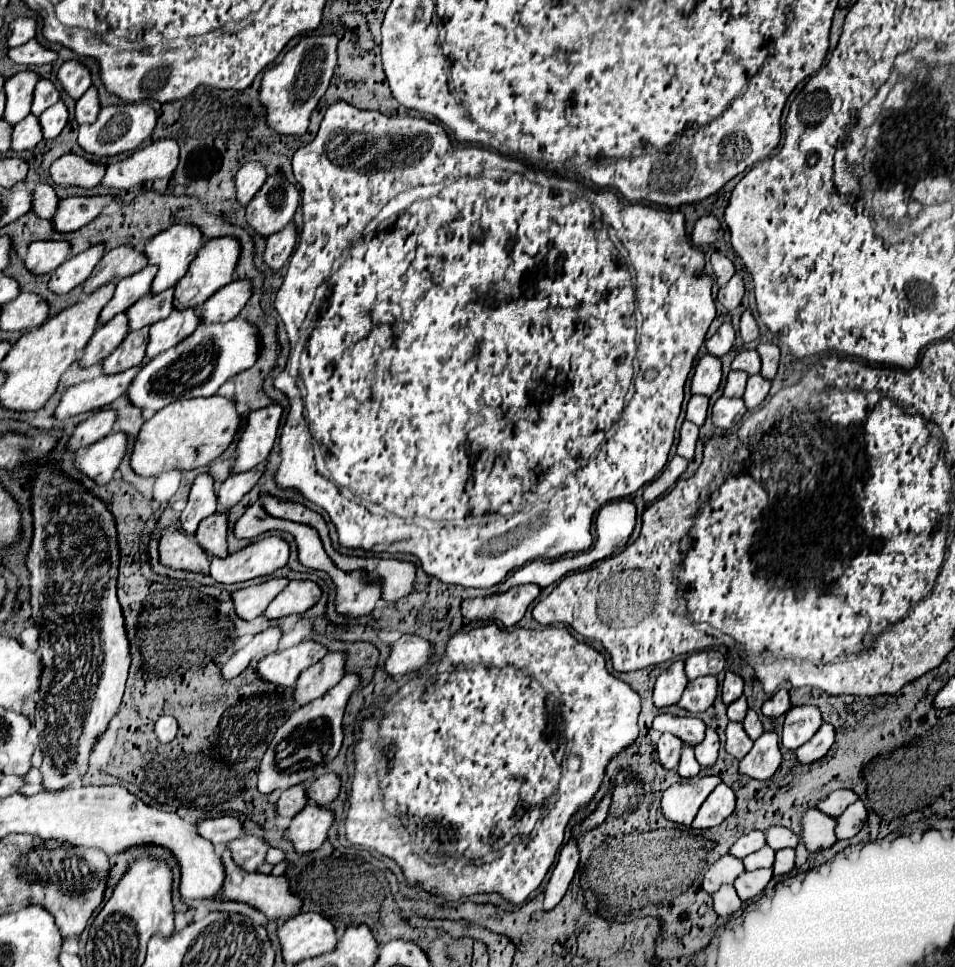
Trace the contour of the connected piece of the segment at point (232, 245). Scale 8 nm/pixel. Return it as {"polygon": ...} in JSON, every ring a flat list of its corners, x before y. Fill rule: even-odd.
{"polygon":[[217,237,209,239,193,263,189,265,189,271,185,277,175,285,173,293,173,307,175,309,189,309,189,307,201,307,213,293,217,293,221,287,229,285,233,281,233,269,239,259,239,241,233,237]]}

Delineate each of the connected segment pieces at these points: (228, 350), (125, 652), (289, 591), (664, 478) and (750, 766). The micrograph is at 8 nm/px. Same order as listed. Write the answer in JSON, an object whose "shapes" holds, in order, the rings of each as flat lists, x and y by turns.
{"shapes":[[[235,317,229,323,199,325,193,335,189,335,179,345,171,347,169,351,163,351,161,355,143,365,143,369,129,385,127,399,131,401,131,405,143,411,145,409,159,411,165,405,181,399,215,395,225,381,233,379,235,375,255,365,257,351,259,351,257,327,253,327,249,321,241,317]],[[53,465,35,469,37,473,31,483,35,531,27,555,27,569,31,573,31,609,39,627,39,651,43,663,35,729,39,731,39,747,43,751,41,785,45,791,61,791,87,773,91,751,109,729,109,723,119,709,131,655,121,605,117,601,119,543,113,515,103,501,85,491,77,481,63,477]],[[291,581,265,609,263,617,273,621,285,615,299,615,313,607,321,597,321,589,313,581]],[[675,455,675,457,669,461,669,465,663,469,663,473,645,487,643,499,649,503,649,501,655,501,659,495,663,495,663,493,679,479,679,475,685,471,685,467,687,467,687,459]],[[767,731,755,741,753,749,739,761,739,773,751,779,769,779,779,765,779,737,775,731]]]}

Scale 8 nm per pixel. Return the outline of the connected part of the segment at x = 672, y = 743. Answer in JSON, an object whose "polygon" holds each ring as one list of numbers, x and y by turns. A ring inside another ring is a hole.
{"polygon":[[663,733,657,739,655,747,657,747,657,761,659,761,659,765,663,765,667,771,677,769,677,763,679,763,679,757,681,757,681,749,683,749,681,739,677,739,675,735]]}

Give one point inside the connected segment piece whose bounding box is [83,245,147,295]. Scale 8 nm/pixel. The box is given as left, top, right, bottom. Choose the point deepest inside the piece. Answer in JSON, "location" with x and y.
{"location":[124,261]}

